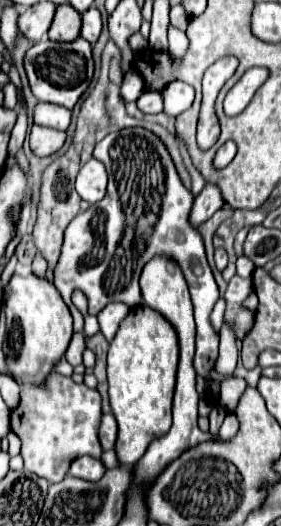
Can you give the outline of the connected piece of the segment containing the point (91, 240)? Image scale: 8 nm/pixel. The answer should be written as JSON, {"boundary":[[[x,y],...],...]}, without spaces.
{"boundary":[[[143,127],[109,133],[101,143],[97,143],[93,157],[103,161],[107,167],[107,195],[69,223],[63,251],[55,267],[55,287],[75,319],[75,331],[83,331],[83,315],[71,303],[73,289],[85,291],[89,299],[89,315],[97,315],[99,309],[111,301],[123,301],[129,307],[135,307],[141,303],[139,273],[143,265],[157,253],[171,255],[179,261],[185,273],[195,307],[197,351],[193,367],[197,375],[209,383],[210,395],[217,402],[220,386],[209,373],[215,369],[219,333],[213,329],[209,315],[219,299],[219,287],[205,259],[201,233],[191,227],[189,221],[195,199],[193,193],[183,185],[165,143]]]}

